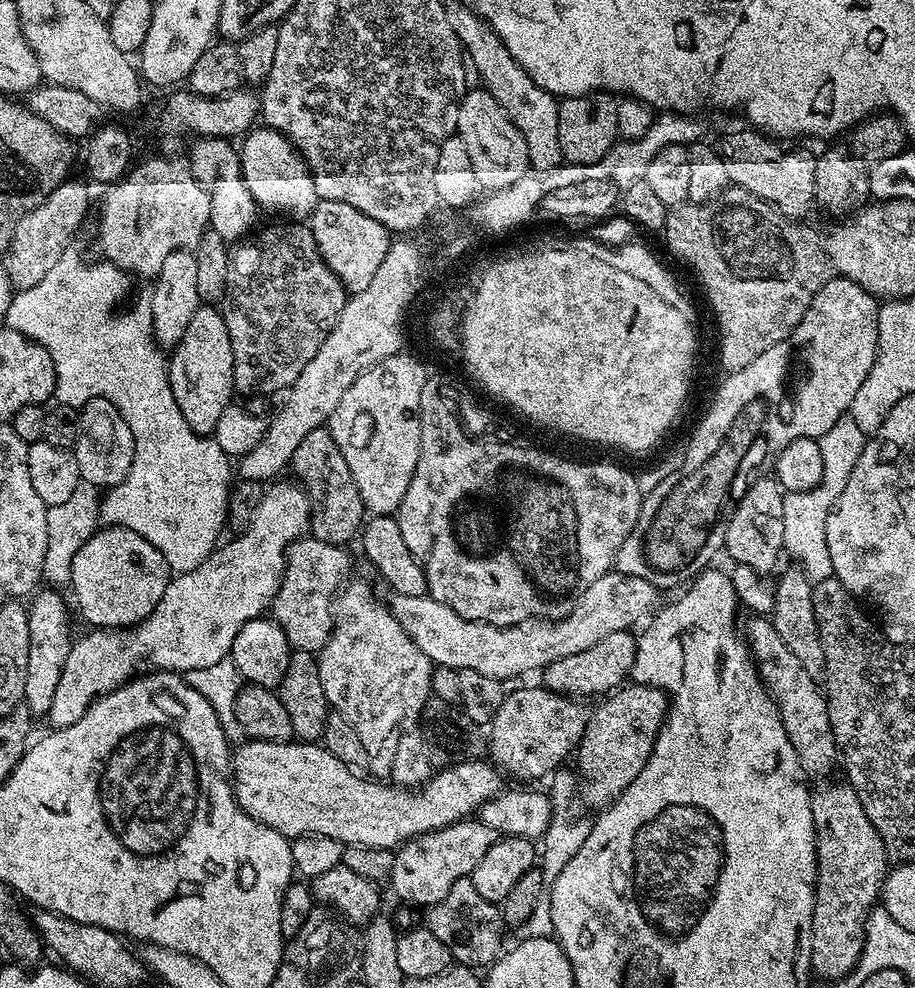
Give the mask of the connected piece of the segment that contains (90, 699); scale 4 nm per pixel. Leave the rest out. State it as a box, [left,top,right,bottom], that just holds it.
[46,483,312,729]

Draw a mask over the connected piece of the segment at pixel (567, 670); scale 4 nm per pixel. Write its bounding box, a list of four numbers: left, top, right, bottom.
[543,631,637,698]

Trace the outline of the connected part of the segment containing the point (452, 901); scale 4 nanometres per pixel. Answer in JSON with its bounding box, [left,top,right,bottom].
[426,878,505,970]

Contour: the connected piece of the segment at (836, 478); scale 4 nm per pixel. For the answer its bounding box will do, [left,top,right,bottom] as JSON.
[782,418,866,584]

